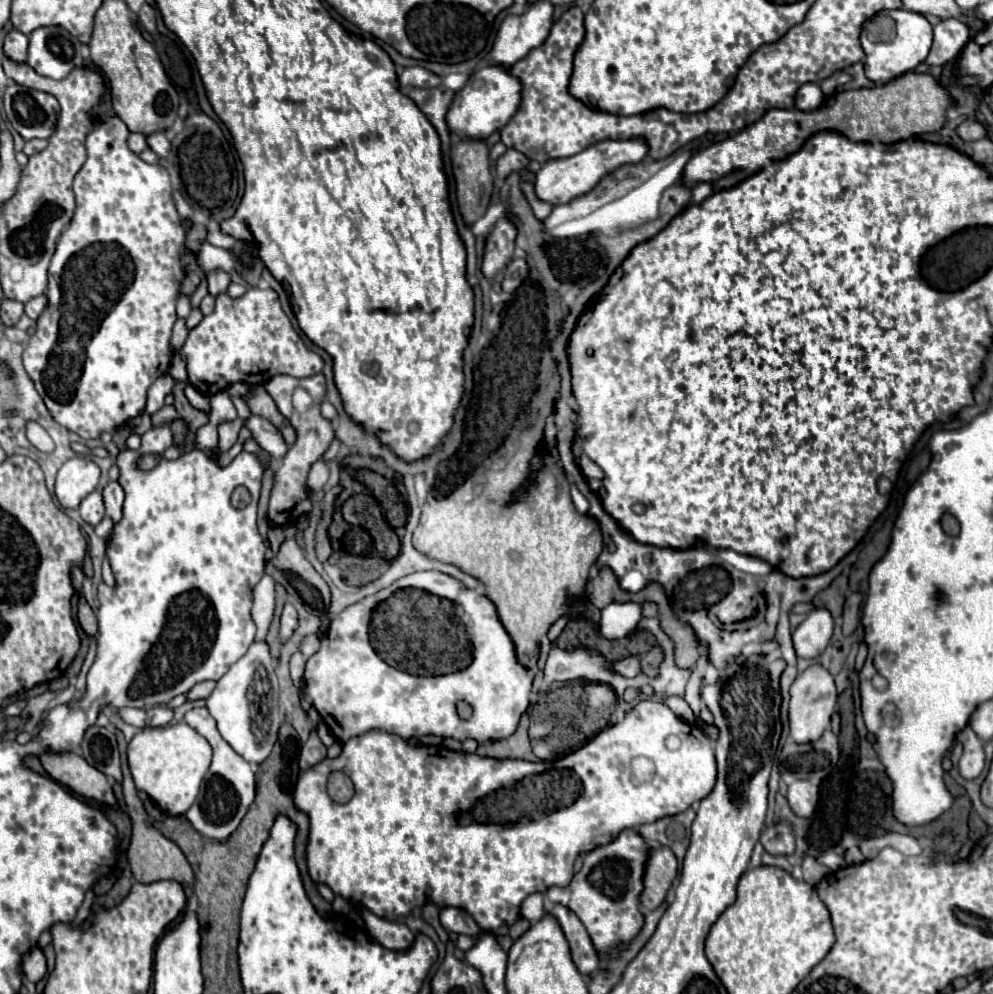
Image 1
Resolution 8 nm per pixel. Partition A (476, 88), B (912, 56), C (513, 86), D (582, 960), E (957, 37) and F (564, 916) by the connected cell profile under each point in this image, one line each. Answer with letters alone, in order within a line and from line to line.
A C
B
D F
E

